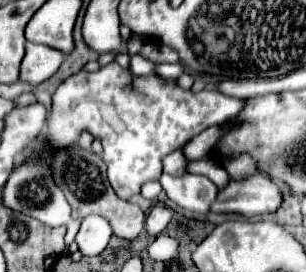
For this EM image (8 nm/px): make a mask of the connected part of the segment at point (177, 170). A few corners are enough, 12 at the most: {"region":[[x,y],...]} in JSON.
{"region":[[184,151],[164,157],[164,173],[182,177],[188,173]]}

